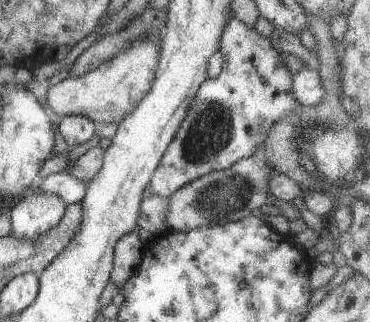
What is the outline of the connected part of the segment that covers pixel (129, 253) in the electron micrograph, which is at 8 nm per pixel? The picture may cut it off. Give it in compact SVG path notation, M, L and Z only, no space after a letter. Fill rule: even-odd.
M135 229L119 237L112 250L112 269L108 282L121 287L136 271L137 265L141 262L142 243Z

